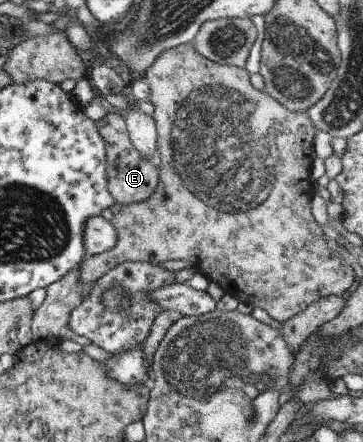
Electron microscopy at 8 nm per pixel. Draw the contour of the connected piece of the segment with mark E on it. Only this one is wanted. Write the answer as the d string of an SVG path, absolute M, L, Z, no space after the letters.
M106 107L105 115L94 122L96 133L102 137L104 143L106 189L113 203L118 205L130 205L150 199L160 181L158 161L148 161L134 149L126 133L124 118L123 112Z

